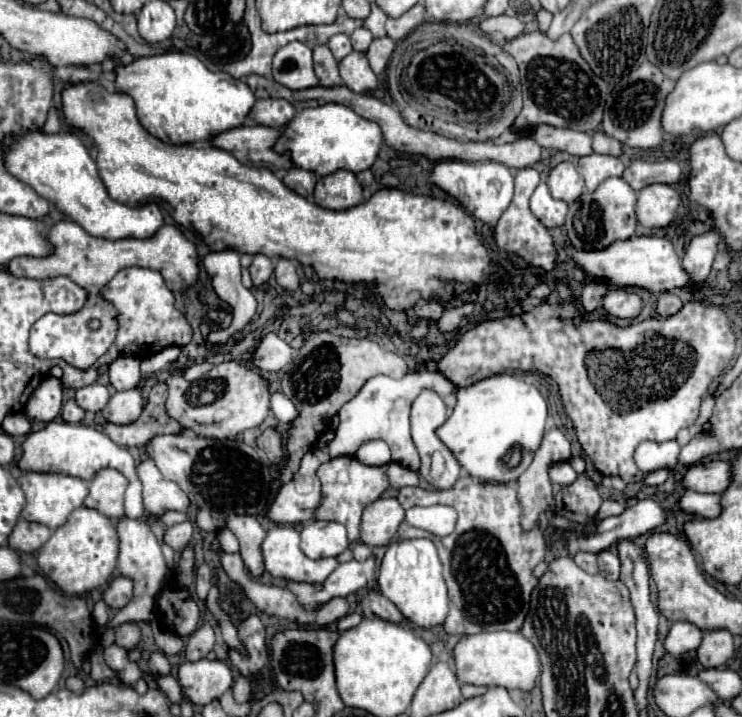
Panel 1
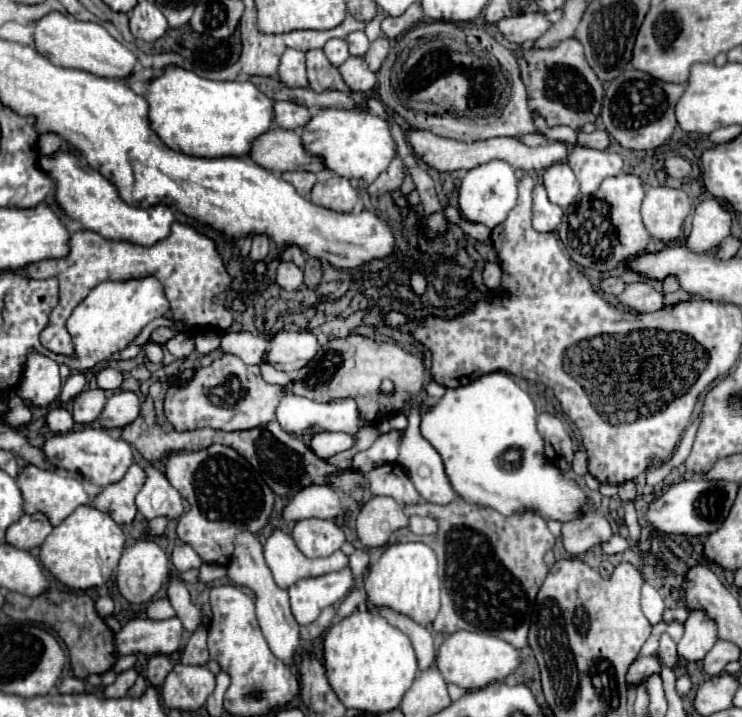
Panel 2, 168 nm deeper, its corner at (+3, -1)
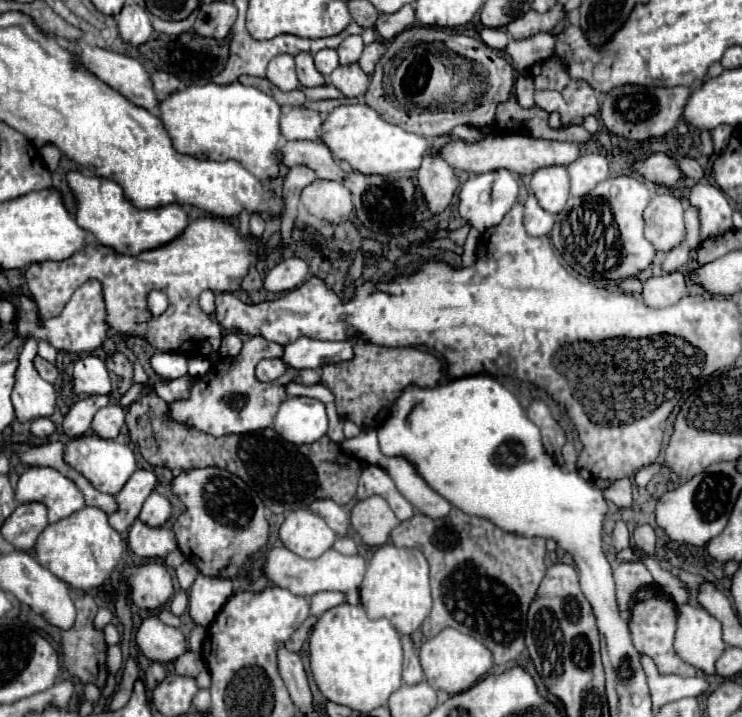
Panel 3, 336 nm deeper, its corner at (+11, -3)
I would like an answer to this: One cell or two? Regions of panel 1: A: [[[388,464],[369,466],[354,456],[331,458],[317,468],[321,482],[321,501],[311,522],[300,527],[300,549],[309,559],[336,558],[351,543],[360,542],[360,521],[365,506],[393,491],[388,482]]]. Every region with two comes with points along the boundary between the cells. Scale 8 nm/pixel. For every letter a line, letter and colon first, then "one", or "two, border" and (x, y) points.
A: two, border (312, 520), (323, 519), (339, 522), (345, 528), (347, 540), (350, 543)

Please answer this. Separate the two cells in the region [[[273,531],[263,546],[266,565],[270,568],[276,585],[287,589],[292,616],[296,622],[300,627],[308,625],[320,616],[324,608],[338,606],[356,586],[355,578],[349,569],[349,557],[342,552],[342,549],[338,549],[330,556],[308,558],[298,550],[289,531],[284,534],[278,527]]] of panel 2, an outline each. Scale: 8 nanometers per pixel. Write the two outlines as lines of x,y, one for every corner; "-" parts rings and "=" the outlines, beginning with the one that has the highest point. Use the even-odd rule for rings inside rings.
278,527
273,531
263,546
263,555
279,588
288,589
298,580
349,568
349,557
342,549
336,550
330,556
308,558
298,550
289,531
284,534
=
349,568
323,576
298,580
287,589
292,616
300,625
308,625
328,606
336,607
356,586

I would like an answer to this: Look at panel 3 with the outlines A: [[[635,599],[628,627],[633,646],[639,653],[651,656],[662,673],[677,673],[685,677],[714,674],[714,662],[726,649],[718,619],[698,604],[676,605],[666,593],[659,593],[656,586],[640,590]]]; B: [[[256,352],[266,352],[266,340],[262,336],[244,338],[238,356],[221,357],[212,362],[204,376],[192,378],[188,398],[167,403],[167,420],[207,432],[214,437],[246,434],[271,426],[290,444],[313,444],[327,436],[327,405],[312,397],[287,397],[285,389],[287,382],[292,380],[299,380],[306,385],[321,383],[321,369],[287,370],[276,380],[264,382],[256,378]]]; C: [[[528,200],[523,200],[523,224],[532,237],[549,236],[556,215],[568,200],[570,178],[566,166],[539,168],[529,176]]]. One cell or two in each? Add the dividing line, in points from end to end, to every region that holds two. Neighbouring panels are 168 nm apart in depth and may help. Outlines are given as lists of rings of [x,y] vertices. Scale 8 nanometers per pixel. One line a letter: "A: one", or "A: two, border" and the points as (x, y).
A: two, border (677, 605), (676, 626), (672, 643), (673, 651), (686, 663), (690, 663), (698, 673)
B: two, border (287, 397), (278, 406), (273, 416), (272, 425)
C: two, border (528, 192), (530, 191), (533, 194), (542, 207), (555, 215)

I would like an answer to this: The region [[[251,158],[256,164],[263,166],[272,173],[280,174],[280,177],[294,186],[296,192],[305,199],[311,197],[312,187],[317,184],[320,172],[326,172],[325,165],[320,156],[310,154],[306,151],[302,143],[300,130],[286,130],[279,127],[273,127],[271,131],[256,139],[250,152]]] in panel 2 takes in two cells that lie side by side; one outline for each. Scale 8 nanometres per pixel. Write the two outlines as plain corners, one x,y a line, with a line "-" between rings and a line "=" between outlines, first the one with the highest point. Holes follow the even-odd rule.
274,126
271,131
256,139
249,158
275,174
310,171
321,175
320,172
326,172
320,156
306,151
300,130
=
287,171
280,174
280,177
294,186
296,192
305,199
311,197
312,187
319,180
318,174
310,171

